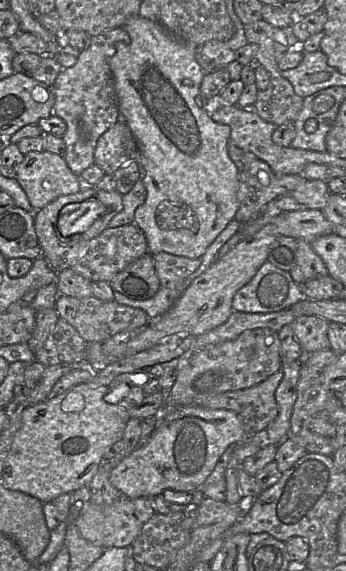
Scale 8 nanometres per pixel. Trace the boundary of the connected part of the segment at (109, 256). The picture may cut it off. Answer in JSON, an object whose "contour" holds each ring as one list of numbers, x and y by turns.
{"contour":[[127,224,114,228,106,228,101,234,89,242,85,256,70,268,77,274,92,281,109,282,126,266,148,253,148,244,143,231,135,224]]}

